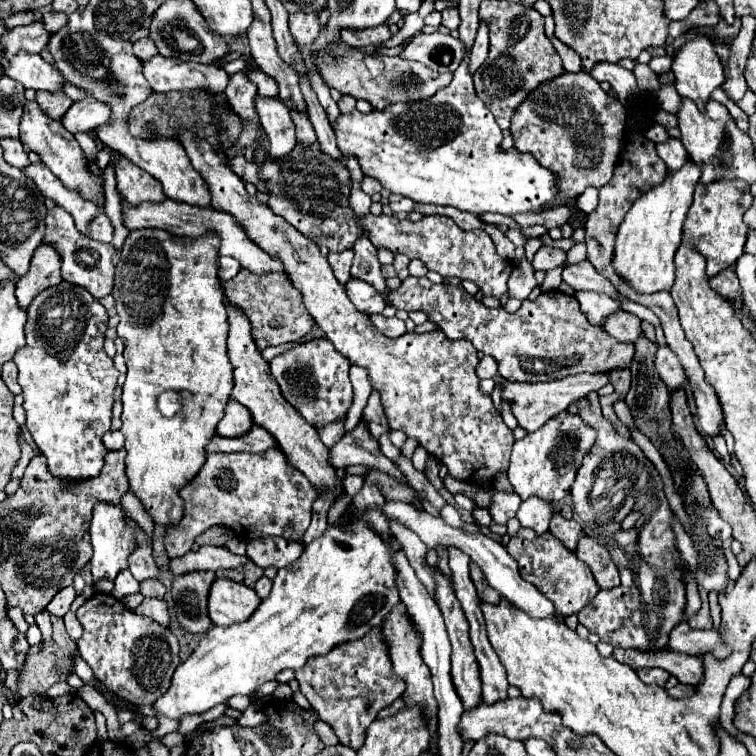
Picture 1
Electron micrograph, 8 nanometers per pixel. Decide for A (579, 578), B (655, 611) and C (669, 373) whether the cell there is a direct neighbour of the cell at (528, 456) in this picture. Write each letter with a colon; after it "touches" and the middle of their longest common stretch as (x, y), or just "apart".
A: apart
B: touches (590, 449)
C: apart

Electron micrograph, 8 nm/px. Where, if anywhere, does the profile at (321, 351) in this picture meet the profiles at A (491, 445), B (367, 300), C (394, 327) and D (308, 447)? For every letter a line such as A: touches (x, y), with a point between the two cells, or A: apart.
A: touches (335, 348)
B: apart
C: apart
D: touches (286, 399)

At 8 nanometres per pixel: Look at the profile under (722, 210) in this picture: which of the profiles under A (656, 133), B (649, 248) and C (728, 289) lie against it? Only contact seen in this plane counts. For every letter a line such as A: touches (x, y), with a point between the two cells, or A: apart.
A: apart
B: touches (687, 212)
C: touches (720, 271)

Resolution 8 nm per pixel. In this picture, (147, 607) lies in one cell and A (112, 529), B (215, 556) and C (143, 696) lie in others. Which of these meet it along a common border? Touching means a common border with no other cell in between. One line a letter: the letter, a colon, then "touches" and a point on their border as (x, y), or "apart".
A: apart
B: apart
C: touches (150, 618)

